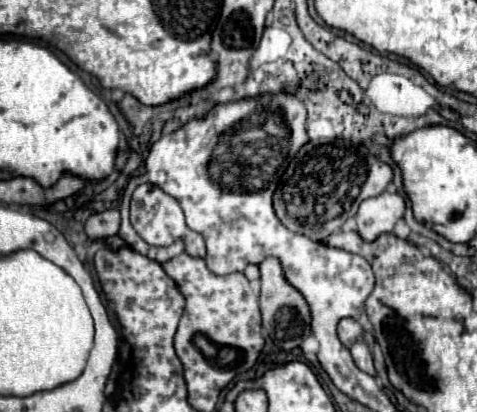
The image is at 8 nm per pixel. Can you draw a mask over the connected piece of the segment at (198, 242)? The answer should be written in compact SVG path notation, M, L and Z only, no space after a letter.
M198 232L190 234L190 238L186 238L186 250L190 250L190 256L194 256L194 258L204 258L206 256L204 238Z

